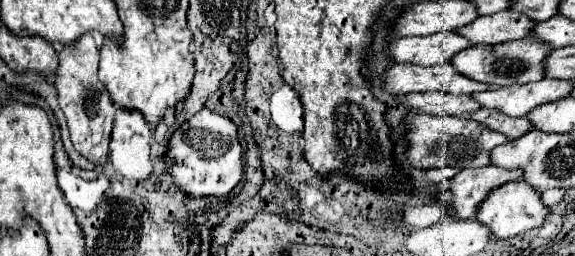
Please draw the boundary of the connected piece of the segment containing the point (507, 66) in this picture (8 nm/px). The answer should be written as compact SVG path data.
M529 37L521 41L507 41L497 45L471 45L469 49L461 49L453 57L453 67L463 73L465 77L471 77L473 81L485 83L489 87L505 87L505 85L517 85L517 83L531 83L543 79L543 67L541 61L545 59L545 53L551 49L547 45L541 45L539 41L529 41Z

